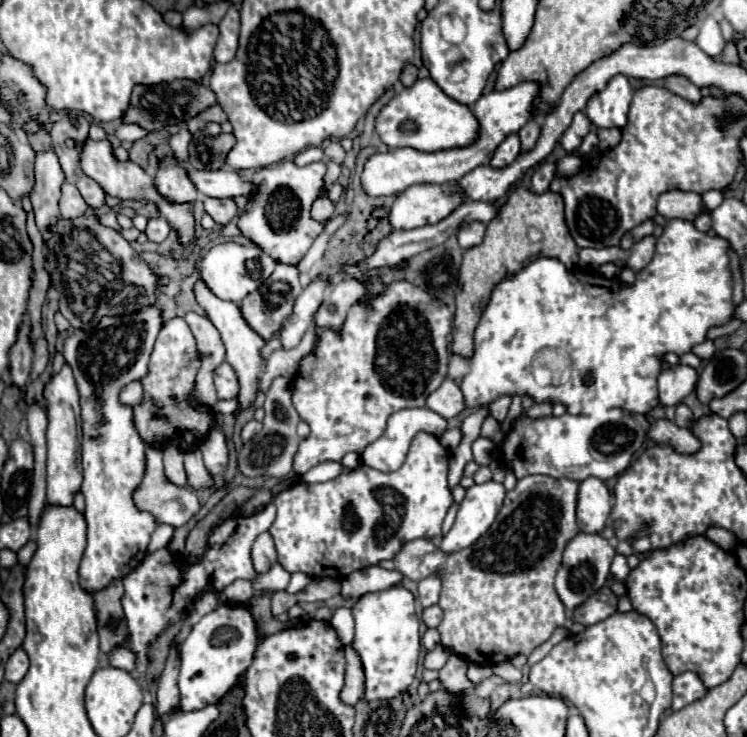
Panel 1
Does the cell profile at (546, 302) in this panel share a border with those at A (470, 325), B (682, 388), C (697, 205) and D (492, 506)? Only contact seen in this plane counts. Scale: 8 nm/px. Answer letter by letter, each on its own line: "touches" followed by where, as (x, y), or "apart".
A: touches (503, 280)
B: touches (657, 387)
C: touches (681, 219)
D: apart

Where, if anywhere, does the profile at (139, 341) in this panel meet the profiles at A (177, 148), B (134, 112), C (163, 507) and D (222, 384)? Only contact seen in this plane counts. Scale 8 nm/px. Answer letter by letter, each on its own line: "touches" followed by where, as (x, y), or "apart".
A: apart
B: apart
C: touches (138, 485)
D: apart

